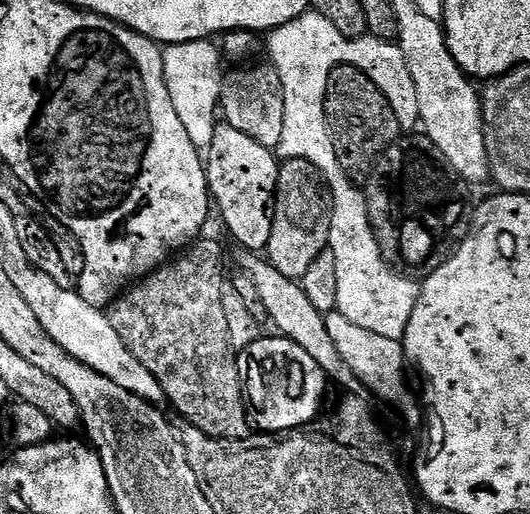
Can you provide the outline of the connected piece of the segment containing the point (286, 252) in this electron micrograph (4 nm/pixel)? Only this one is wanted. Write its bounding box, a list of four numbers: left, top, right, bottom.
[268,159,332,281]

